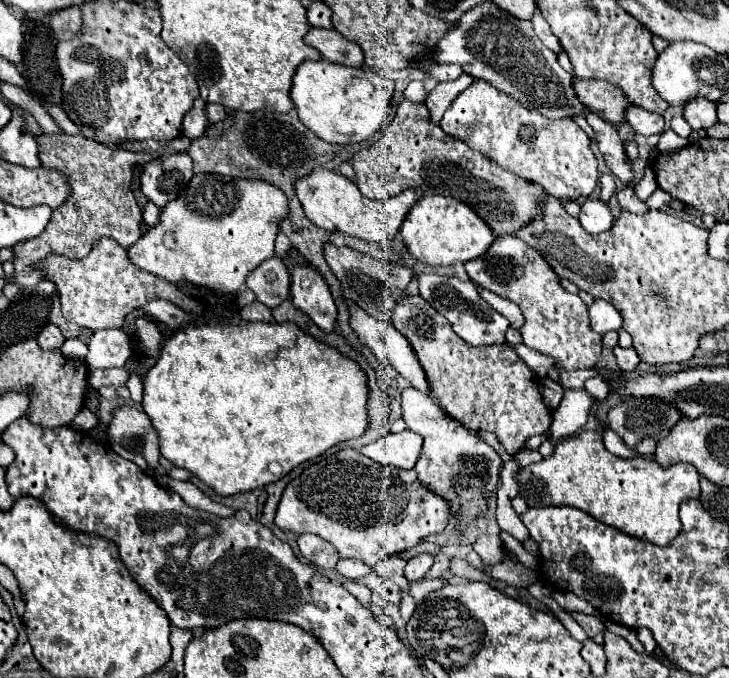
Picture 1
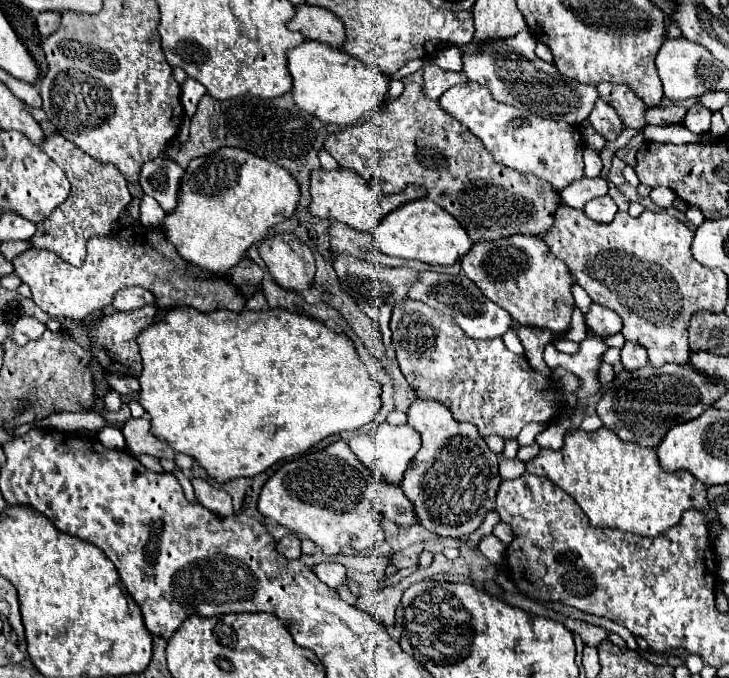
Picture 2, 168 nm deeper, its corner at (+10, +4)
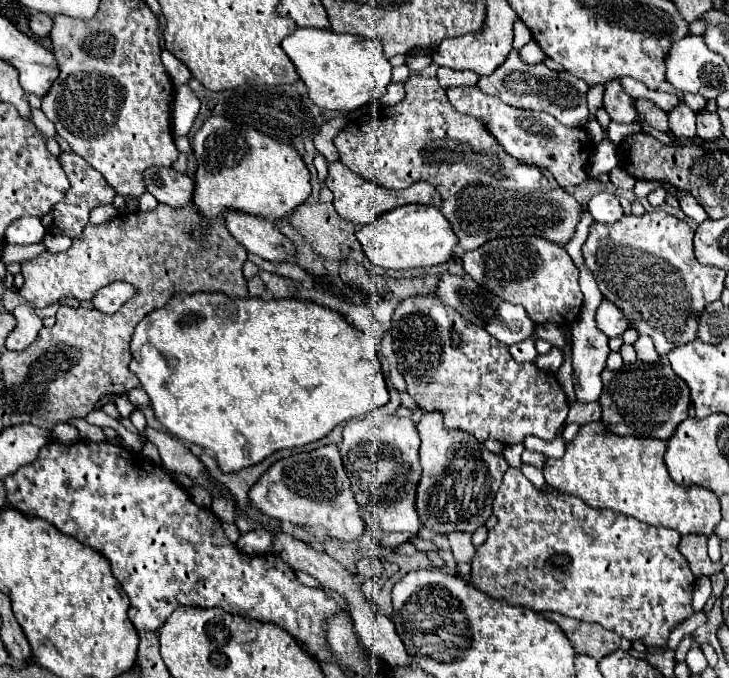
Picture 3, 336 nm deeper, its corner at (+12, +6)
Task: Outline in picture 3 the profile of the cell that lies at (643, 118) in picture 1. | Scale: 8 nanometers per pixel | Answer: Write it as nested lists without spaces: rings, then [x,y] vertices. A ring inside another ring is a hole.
[[[680,101],[674,109],[668,111],[668,121],[670,121],[670,131],[678,137],[694,137],[696,135],[696,113],[688,109],[684,101]]]

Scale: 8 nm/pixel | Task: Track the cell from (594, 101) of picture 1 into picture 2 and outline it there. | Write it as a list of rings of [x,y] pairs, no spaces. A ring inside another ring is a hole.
[[[600,83],[598,93],[600,93],[600,99],[606,99],[606,103],[610,103],[618,111],[626,127],[640,129],[646,125],[644,113],[648,111],[648,107],[634,91],[630,91],[630,87],[624,87],[618,83]]]

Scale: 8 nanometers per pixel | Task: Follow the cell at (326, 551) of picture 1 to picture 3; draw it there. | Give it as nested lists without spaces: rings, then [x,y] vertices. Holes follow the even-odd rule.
[[[248,531],[244,535],[240,535],[238,539],[238,549],[248,553],[248,555],[266,555],[272,553],[272,535],[266,531]]]

